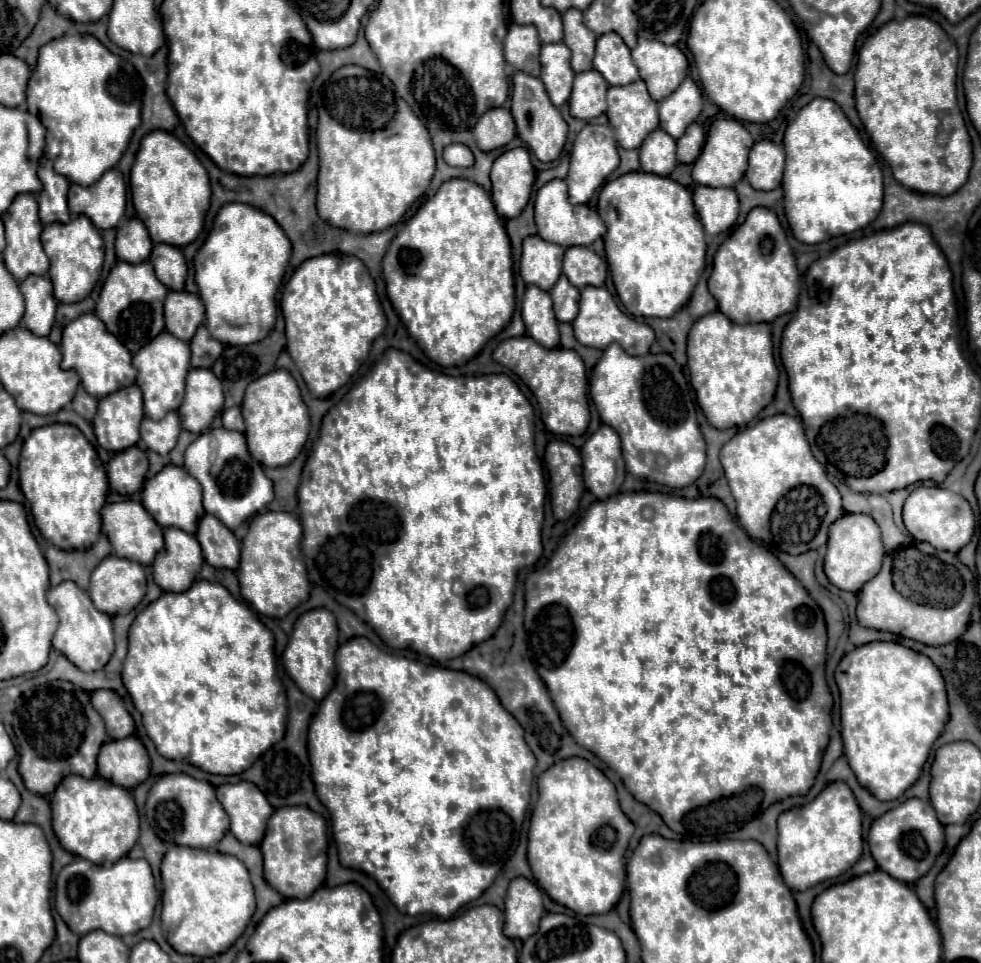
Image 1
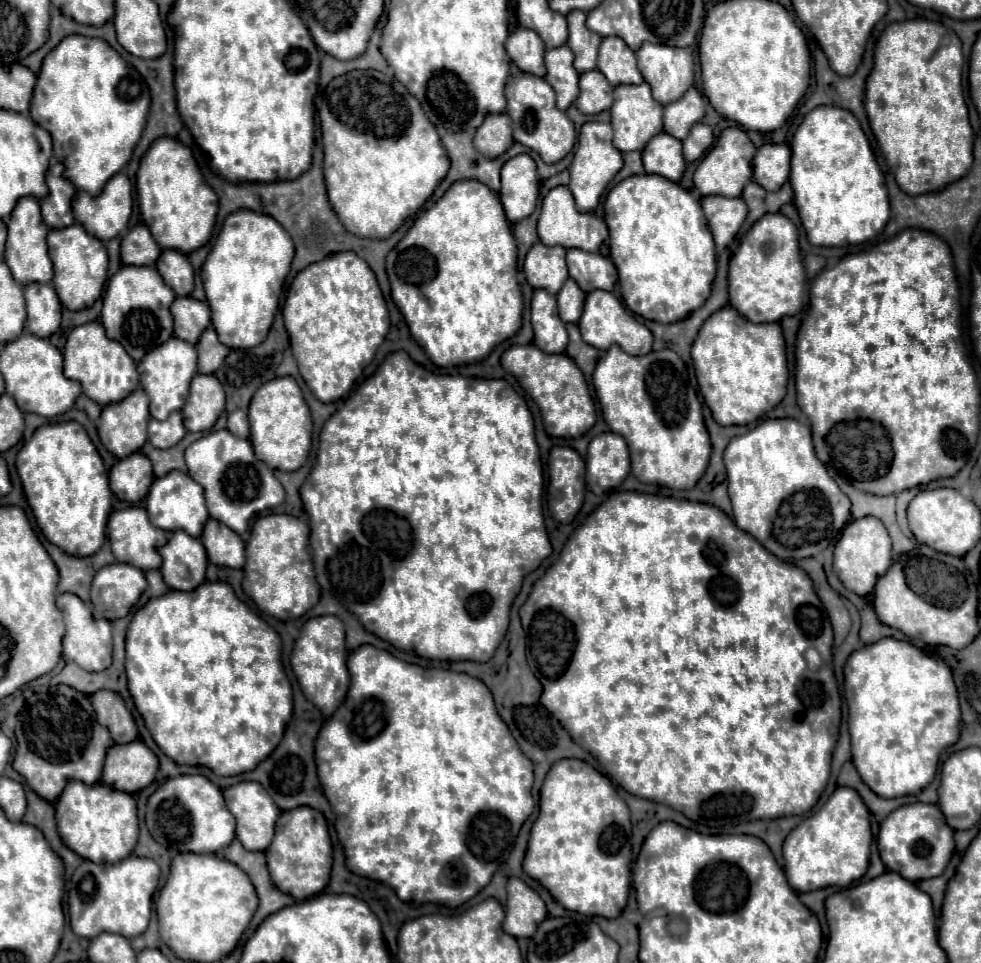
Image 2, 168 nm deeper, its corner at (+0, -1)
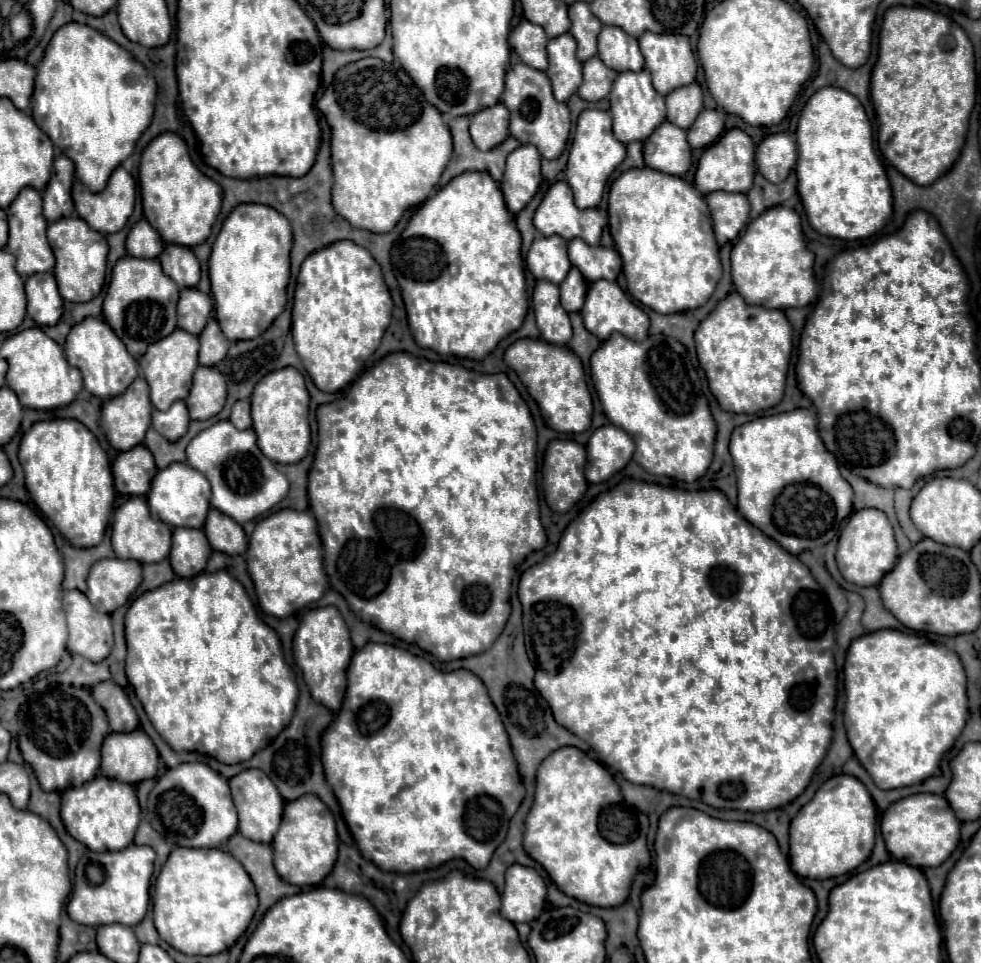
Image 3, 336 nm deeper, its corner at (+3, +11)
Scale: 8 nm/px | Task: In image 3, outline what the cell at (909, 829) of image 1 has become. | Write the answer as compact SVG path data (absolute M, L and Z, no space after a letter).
M917 793L887 807L881 817L881 835L893 859L925 869L939 867L953 853L959 843L959 825L961 821L955 817L943 795Z

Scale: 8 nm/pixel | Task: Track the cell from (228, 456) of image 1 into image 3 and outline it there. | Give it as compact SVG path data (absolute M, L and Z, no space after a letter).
M217 421L209 429L197 433L187 445L187 463L209 479L213 489L211 507L233 517L237 523L245 523L263 515L289 491L287 477L277 471L271 459L261 455L255 431L239 431L231 421Z

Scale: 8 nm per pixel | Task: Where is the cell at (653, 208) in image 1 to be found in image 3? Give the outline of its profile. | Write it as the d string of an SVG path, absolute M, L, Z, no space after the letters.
M651 167L623 171L609 189L609 231L623 261L629 293L657 313L681 313L701 307L721 279L719 245L713 237L705 197L681 177L653 171Z

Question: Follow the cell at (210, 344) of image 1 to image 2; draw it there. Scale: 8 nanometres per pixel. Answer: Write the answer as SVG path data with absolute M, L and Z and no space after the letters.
M212 325L204 331L200 341L196 343L196 351L198 351L198 371L200 373L214 373L224 363L226 355L230 353L230 349L224 343L220 343Z

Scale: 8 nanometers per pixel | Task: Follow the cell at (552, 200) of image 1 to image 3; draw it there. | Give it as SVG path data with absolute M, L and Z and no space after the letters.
M557 181L549 187L549 191L545 193L545 197L543 197L543 201L537 207L535 217L533 217L533 225L541 235L561 235L563 239L581 237L589 245L599 245L601 231L603 231L605 223L607 223L607 219L605 219L605 215L599 213L599 209L581 211L579 207L575 207L573 193L569 191L569 185L565 181Z

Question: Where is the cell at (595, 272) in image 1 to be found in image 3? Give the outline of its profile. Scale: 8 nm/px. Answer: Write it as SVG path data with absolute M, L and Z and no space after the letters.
M583 239L569 241L569 261L585 275L587 281L615 281L621 273L621 257L613 247L589 247Z

